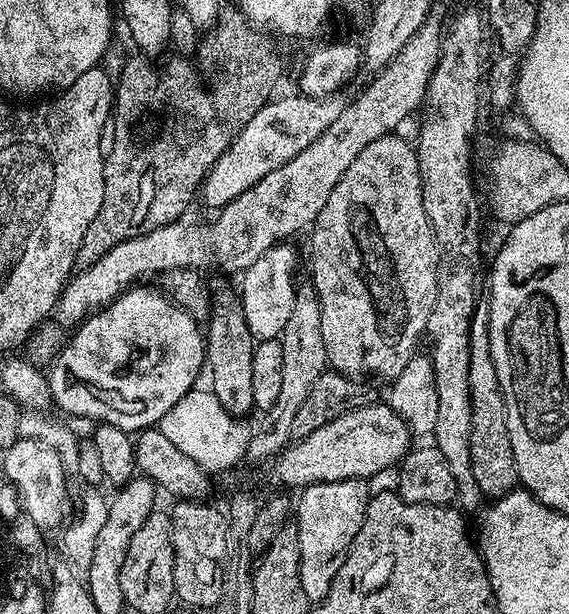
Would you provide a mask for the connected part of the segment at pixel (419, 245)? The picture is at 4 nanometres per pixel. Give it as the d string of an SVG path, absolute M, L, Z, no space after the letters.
M392 132L392 133L389 133L389 134L386 134L386 135L385 135L385 136L381 136L381 137L380 137L380 138L378 138L378 139L377 139L377 140L373 140L373 144L369 144L369 148L365 148L365 149L363 149L363 151L361 151L361 156L357 156L357 160L353 160L353 164L349 164L349 168L345 168L345 176L341 176L341 180L337 180L337 188L333 188L333 192L329 192L329 200L325 200L325 208L321 208L321 212L320 212L320 213L319 213L319 215L317 215L317 217L315 217L315 221L314 221L314 222L312 222L312 223L311 223L311 225L310 225L310 227L309 227L309 235L310 235L310 234L311 234L311 281L309 281L309 282L310 282L310 285L311 285L311 286L312 286L312 287L313 287L313 289L314 289L314 292L315 292L315 294L316 294L316 296L317 296L317 297L318 297L318 298L319 298L319 304L320 304L320 310L321 310L321 335L322 335L322 339L323 339L323 340L324 340L324 344L325 344L325 352L326 352L326 353L327 353L327 366L328 366L328 367L330 367L330 369L333 369L333 370L336 370L336 371L337 371L337 373L338 373L338 374L348 374L348 376L349 376L349 377L351 377L351 378L358 378L358 379L360 379L360 380L367 380L367 379L370 379L370 377L369 377L369 376L370 376L370 374L372 374L372 376L373 376L373 377L375 377L375 378L387 378L387 379L386 379L386 380L394 380L394 378L396 378L396 377L397 377L397 376L401 376L401 372L402 372L402 371L403 371L403 369L404 369L404 368L405 368L405 364L409 364L409 360L410 360L410 359L411 359L411 358L413 358L413 357L415 357L415 355L416 355L416 353L417 353L417 347L415 347L415 345L417 345L417 344L418 344L418 342L419 342L419 338L420 338L420 342L421 342L421 335L422 335L422 334L423 334L423 333L424 333L424 331L426 331L426 328L427 328L427 321L428 321L428 320L429 320L429 312L433 312L433 304L434 304L434 303L435 303L435 301L436 301L436 300L437 300L437 268L438 268L438 267L439 267L439 253L438 253L438 252L437 252L437 248L436 248L436 247L435 247L435 233L434 233L434 232L432 232L432 231L431 231L431 225L430 225L430 224L429 224L429 220L428 220L428 219L427 219L427 217L426 217L426 216L425 216L425 204L424 204L424 203L423 203L423 193L422 193L422 192L421 192L421 176L420 176L420 175L419 175L419 157L418 157L418 156L417 156L417 155L416 155L416 154L415 154L415 146L414 146L414 145L412 145L412 143L410 143L410 144L409 144L409 143L407 143L407 142L406 142L406 140L405 140L405 139L403 139L403 138L398 138L398 137L399 137L399 136L400 136L400 135L399 135L399 134L398 134L398 133L395 133L395 132Z

